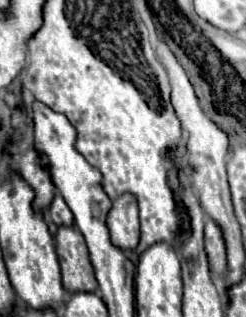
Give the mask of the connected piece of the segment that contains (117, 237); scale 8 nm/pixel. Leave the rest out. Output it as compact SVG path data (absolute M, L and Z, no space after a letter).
M131 194L119 196L109 214L107 214L107 228L111 236L111 244L123 252L135 252L141 240L139 230L139 214L137 214L137 200Z

